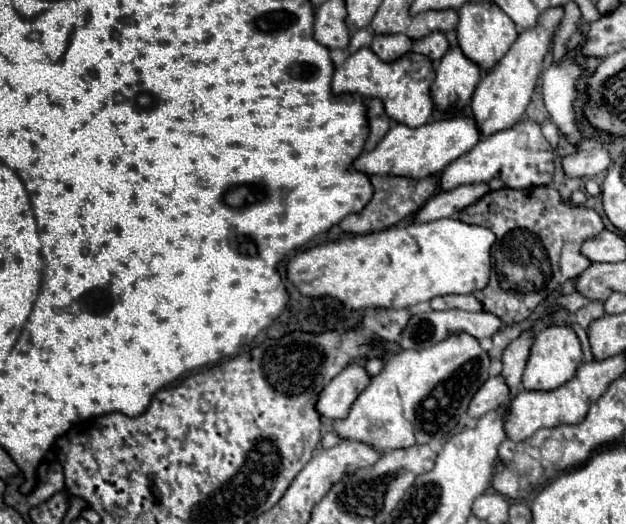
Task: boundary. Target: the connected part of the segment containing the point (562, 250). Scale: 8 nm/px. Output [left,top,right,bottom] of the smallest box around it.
[460,187,604,291]

